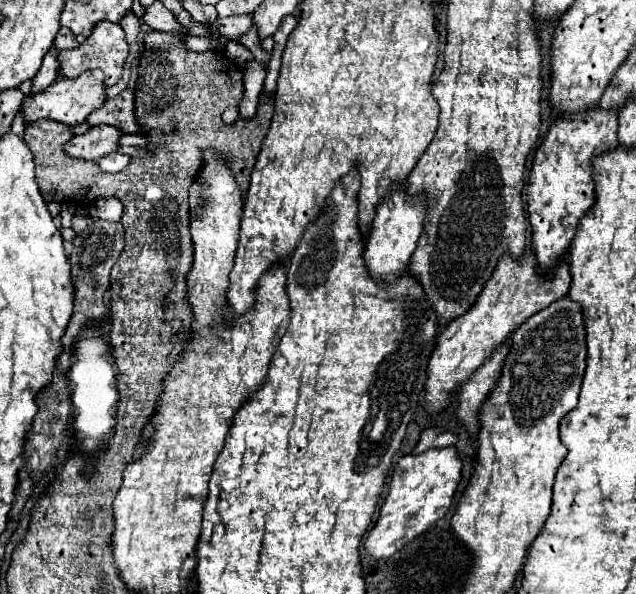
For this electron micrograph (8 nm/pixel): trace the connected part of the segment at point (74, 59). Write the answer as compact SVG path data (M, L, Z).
M102 21L94 25L90 39L86 39L80 47L72 51L58 51L56 59L60 65L60 73L64 77L78 77L80 73L88 69L102 69L104 71L104 85L114 85L122 77L122 65L128 57L128 43L124 39L124 31L120 25L114 25L110 21Z

